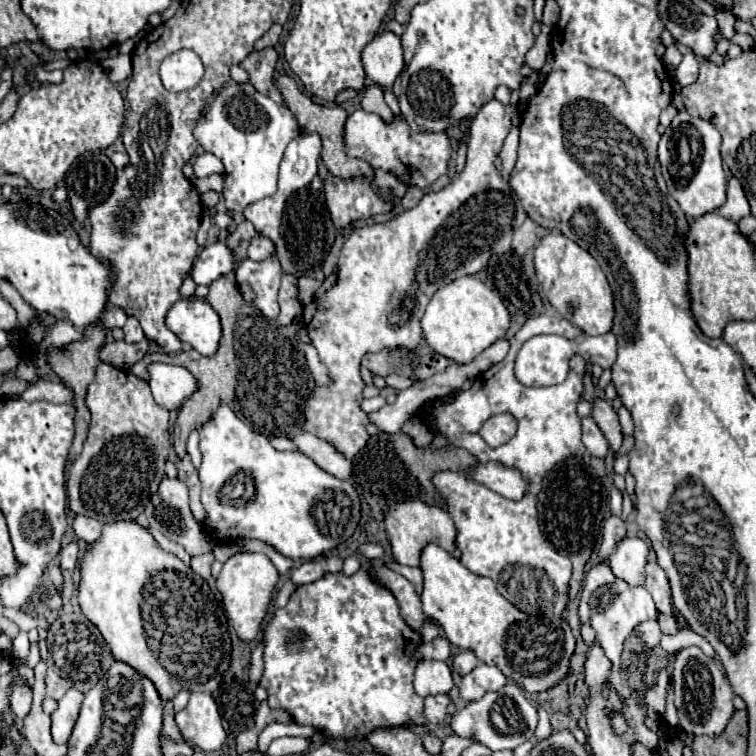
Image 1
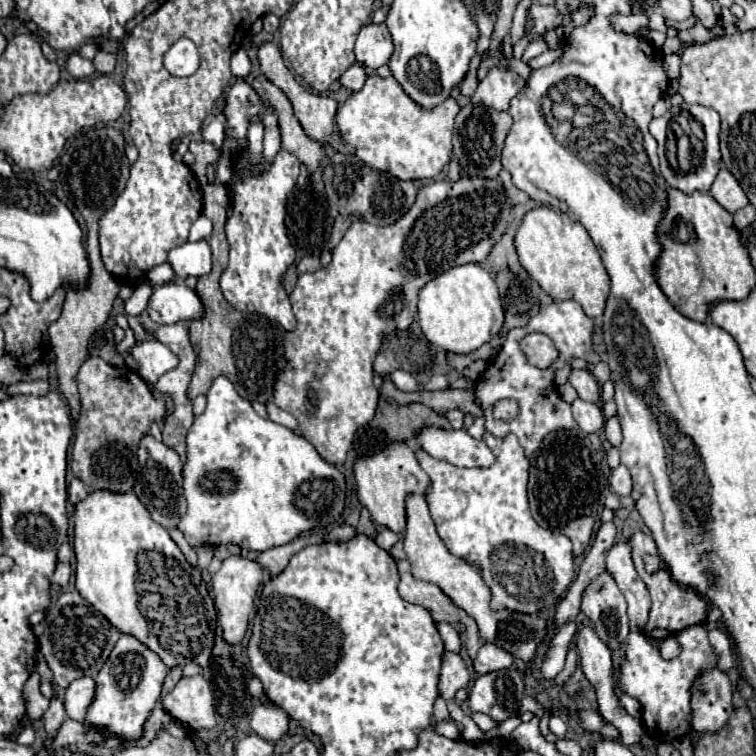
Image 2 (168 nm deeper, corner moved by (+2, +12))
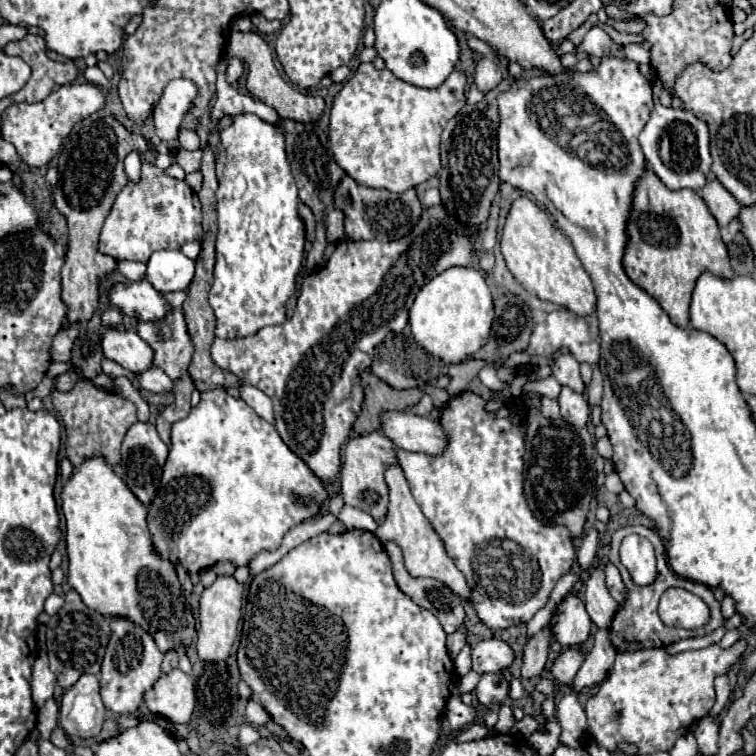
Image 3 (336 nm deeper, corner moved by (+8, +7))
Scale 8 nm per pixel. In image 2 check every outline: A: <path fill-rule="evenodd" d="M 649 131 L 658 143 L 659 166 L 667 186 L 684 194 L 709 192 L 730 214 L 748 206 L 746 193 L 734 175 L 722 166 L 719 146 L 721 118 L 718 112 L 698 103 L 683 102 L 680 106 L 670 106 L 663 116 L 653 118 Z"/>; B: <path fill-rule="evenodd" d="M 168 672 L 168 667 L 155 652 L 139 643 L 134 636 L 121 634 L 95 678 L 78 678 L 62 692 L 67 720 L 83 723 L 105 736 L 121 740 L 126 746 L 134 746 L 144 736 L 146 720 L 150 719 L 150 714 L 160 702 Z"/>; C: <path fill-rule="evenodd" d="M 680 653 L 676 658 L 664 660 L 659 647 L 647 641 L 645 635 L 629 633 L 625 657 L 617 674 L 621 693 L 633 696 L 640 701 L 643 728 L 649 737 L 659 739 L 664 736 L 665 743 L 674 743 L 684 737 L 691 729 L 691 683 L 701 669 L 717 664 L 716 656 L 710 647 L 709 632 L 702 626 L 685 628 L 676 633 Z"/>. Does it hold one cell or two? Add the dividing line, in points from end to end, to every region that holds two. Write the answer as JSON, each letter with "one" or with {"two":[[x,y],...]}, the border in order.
{"A":{"two":[[722,166],[709,187],[709,191]]},"B":{"two":[[93,679],[94,693],[86,708],[84,722]]},"C":"one"}

